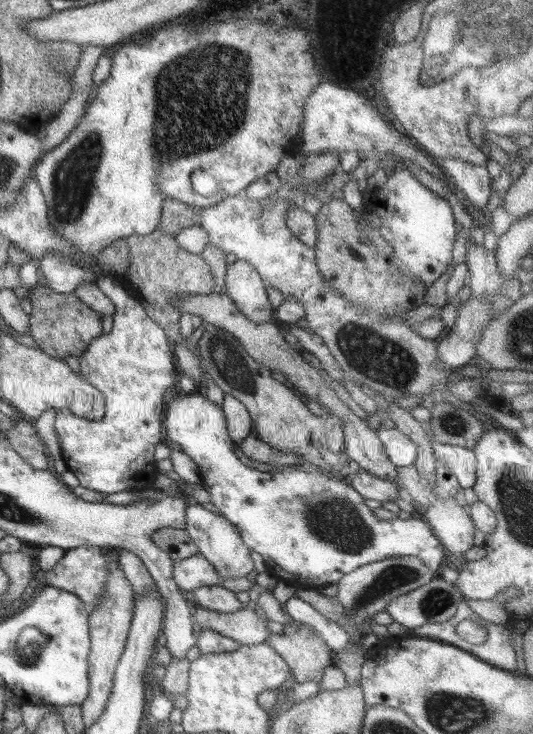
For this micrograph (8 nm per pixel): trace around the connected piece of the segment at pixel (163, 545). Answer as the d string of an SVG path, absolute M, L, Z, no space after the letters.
M162 527L158 531L154 531L152 539L154 544L157 544L164 552L167 552L174 562L199 552L198 547L194 544L186 529Z

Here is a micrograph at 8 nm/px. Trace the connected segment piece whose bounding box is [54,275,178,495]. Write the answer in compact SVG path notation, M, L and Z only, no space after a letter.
M110 275L101 276L95 282L102 292L116 305L110 334L96 338L78 357L80 371L77 372L105 396L105 415L102 420L86 420L72 414L69 407L56 412L54 428L58 434L59 448L67 470L74 473L84 488L102 492L104 495L116 492L144 491L152 489L158 471L154 460L155 446L163 439L161 426L166 404L166 390L176 385L178 367L173 354L174 344L166 332L146 312L144 306L130 296L130 291L121 281Z

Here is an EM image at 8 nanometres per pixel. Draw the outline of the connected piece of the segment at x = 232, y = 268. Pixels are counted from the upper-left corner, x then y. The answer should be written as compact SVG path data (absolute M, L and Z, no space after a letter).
M237 260L234 264L227 267L225 275L227 295L236 302L238 310L244 312L244 316L254 323L277 323L275 318L275 308L270 303L268 298L268 287L262 276L248 263L242 260Z

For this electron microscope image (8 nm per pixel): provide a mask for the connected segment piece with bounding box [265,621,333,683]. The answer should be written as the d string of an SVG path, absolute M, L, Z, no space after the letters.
M286 624L281 634L270 634L265 643L284 660L293 674L293 682L320 682L323 671L333 664L332 651L319 633L306 624Z

